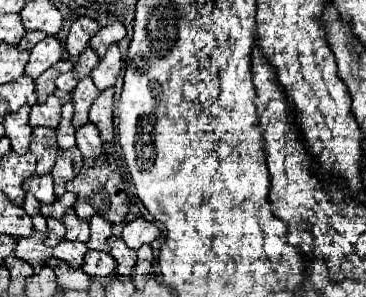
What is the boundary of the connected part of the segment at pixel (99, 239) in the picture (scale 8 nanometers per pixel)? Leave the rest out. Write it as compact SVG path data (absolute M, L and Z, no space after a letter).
M93 216L89 220L91 226L91 240L87 242L89 250L99 250L99 252L109 252L107 248L107 238L111 236L111 224L103 220L101 216Z

